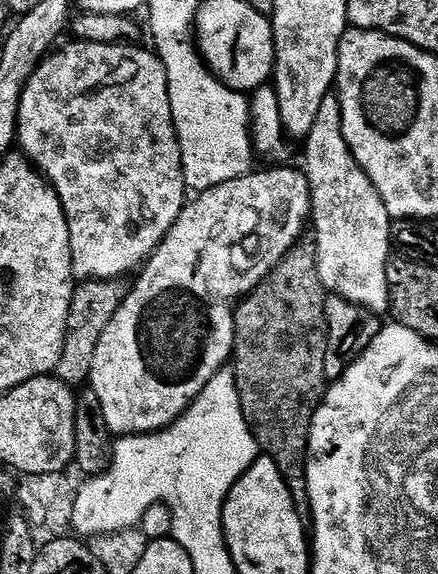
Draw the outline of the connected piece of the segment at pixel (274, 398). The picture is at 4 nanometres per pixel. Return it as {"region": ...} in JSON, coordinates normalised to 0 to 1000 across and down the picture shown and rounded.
{"region":[[[687,420],[662,432],[653,448],[566,514],[546,523],[537,537],[539,592],[530,603],[525,643],[539,659],[553,720],[562,726],[587,780],[614,793],[635,810],[635,824],[653,838],[662,859],[685,866],[703,854],[699,810],[703,808],[703,763],[712,728],[740,700],[744,662],[737,636],[749,594],[747,559],[740,549],[744,509],[726,476],[721,427]]]}

